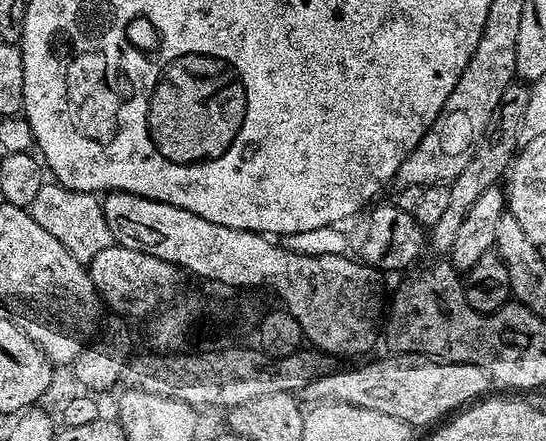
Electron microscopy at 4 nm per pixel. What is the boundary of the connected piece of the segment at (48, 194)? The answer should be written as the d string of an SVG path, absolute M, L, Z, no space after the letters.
M43 183L36 199L28 206L28 211L48 235L60 239L64 247L72 255L72 259L88 263L100 251L114 244L112 231L108 231L108 219L104 219L102 202L95 194L81 193L57 183Z

